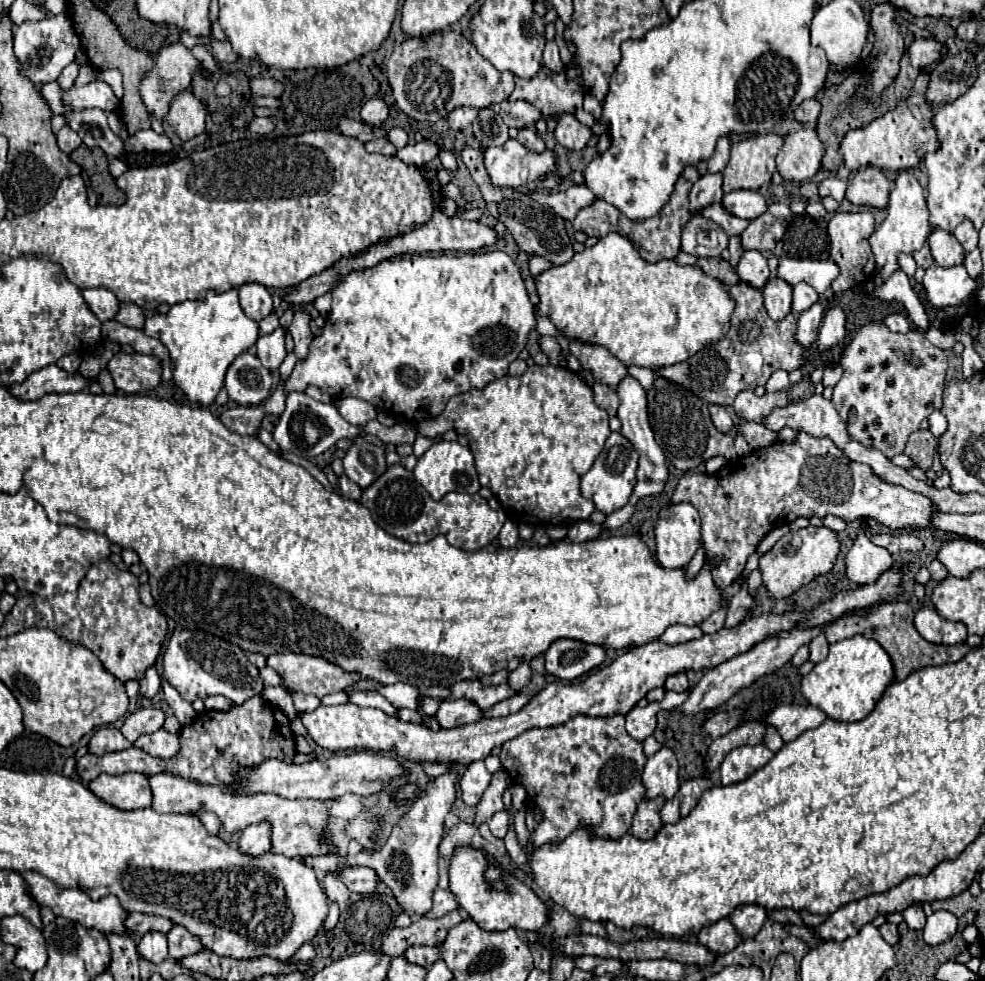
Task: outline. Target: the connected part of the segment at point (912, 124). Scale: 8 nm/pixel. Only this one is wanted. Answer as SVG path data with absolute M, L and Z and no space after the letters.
M923 69L913 85L913 91L907 99L901 99L893 111L871 121L867 127L849 131L841 141L841 153L845 157L845 165L851 171L857 171L865 165L875 165L883 171L897 173L899 169L911 169L921 163L925 153L933 153L941 147L937 139L937 131L933 125L933 109L925 99L925 91L929 85L929 73Z

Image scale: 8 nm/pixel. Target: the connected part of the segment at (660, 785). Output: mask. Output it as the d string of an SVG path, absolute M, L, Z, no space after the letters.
M661 747L653 757L647 759L643 769L645 797L655 799L659 795L671 799L679 789L679 765L677 757L669 747Z

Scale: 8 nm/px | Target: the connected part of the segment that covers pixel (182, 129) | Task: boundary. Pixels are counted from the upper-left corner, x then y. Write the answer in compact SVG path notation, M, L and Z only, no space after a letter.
M187 91L187 93L181 93L175 97L175 101L171 103L167 121L171 123L175 133L183 141L187 141L205 131L205 117L207 117L207 111L205 111L203 103L199 99L195 99L191 91Z

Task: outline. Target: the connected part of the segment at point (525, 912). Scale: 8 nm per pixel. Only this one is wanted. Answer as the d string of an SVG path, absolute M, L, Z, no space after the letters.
M459 847L449 859L449 889L455 895L461 909L469 913L469 917L487 931L507 931L507 929L523 929L523 931L539 931L549 923L549 909L545 901L523 881L507 875L507 885L511 893L495 891L483 879L485 857L481 851L473 847Z

